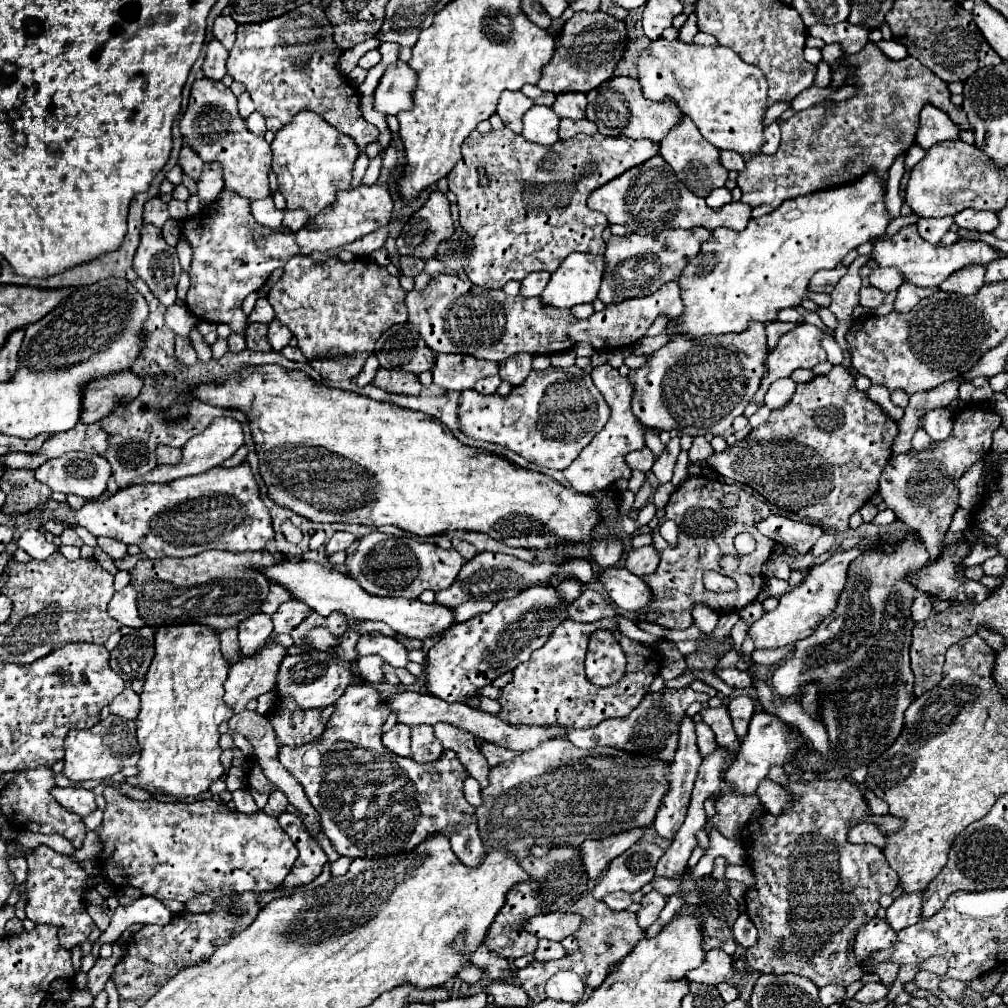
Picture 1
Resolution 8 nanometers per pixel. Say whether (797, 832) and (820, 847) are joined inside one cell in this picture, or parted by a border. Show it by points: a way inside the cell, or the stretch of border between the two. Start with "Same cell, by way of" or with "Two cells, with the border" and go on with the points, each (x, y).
Same cell, by way of (814, 828)

